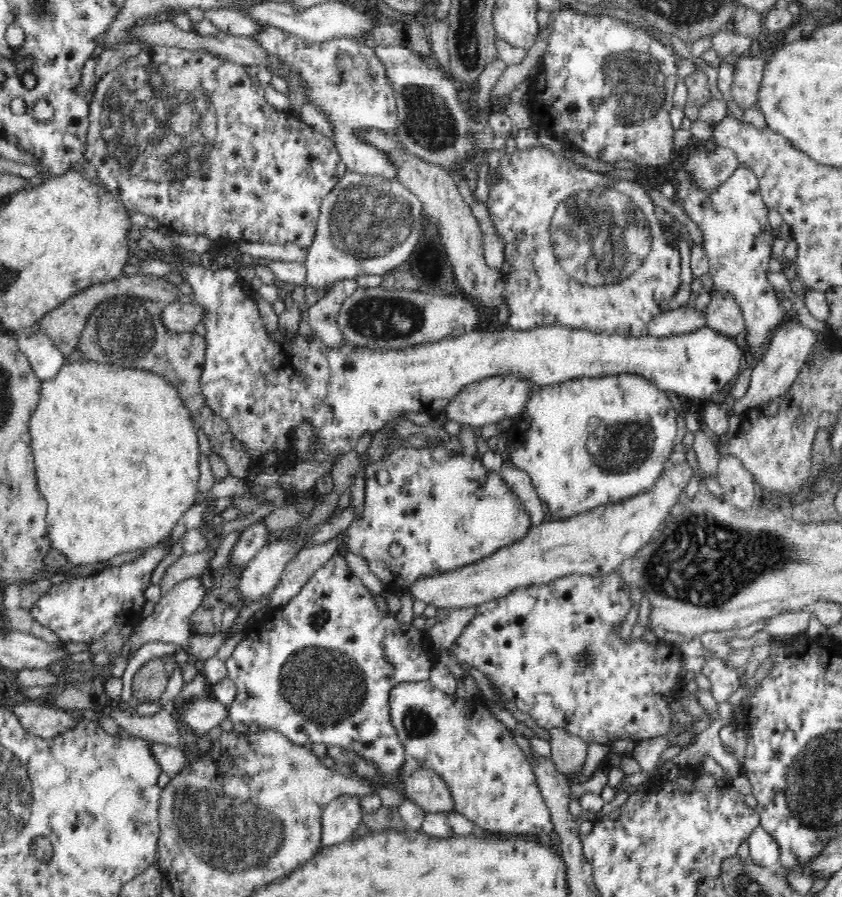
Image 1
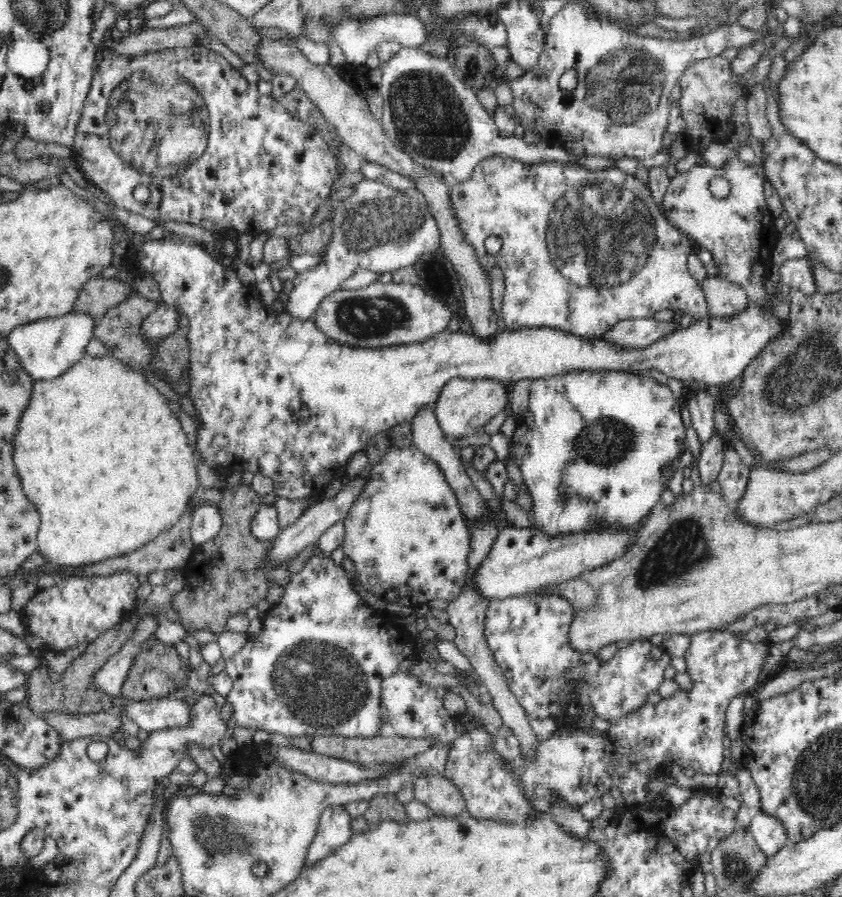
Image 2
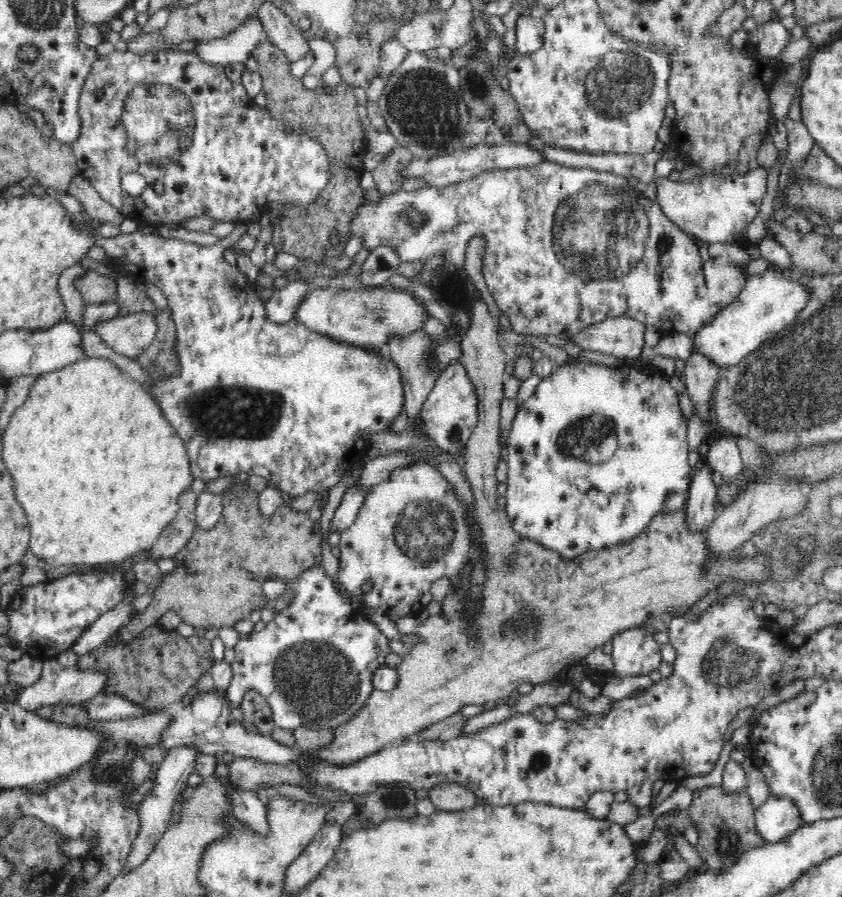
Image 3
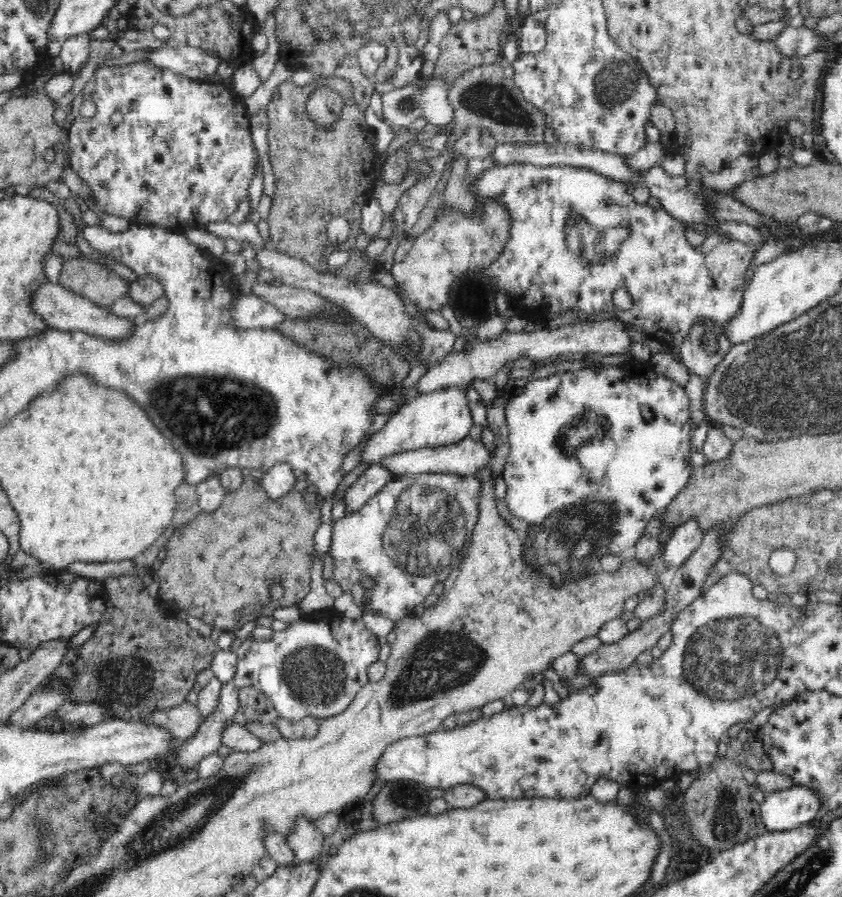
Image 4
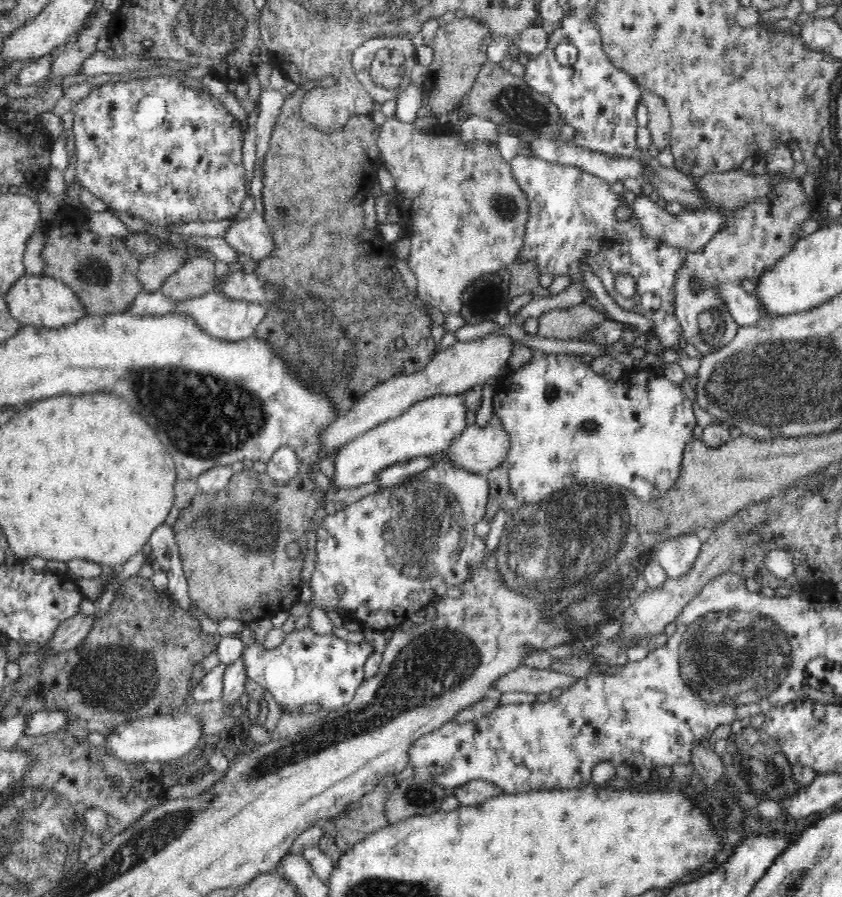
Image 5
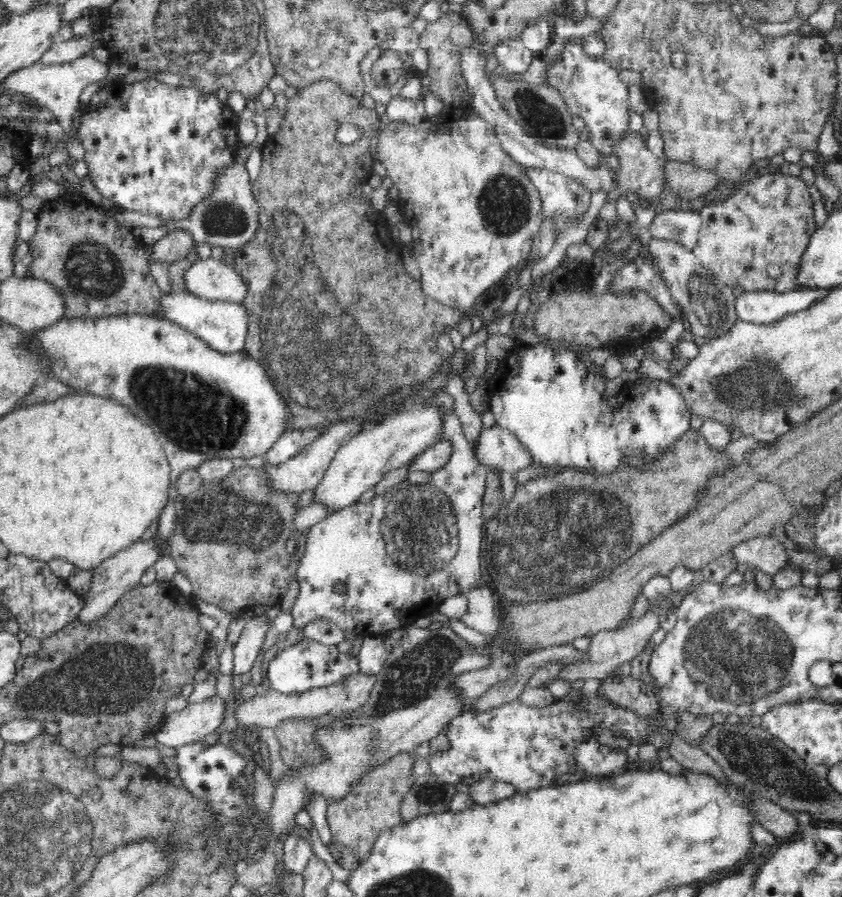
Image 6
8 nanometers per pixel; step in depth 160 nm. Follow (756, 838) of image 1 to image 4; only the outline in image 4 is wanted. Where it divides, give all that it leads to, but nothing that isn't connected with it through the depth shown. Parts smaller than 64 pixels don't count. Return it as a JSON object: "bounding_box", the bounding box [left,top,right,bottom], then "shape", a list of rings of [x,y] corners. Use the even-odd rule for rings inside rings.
{"bounding_box":[761,784,823,831],"shape":[[[794,784],[790,789],[770,793],[761,804],[766,830],[787,831],[814,820],[820,812],[823,798],[816,789]]]}

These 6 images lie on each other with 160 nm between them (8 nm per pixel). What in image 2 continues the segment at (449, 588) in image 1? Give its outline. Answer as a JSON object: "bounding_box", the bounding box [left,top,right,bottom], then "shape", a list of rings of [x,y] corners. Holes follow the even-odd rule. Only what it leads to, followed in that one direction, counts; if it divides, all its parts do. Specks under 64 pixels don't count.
{"bounding_box":[475,520,644,600],"shape":[[[644,520],[631,530],[622,530],[622,532],[602,530],[585,535],[570,534],[567,537],[554,538],[545,536],[536,529],[506,526],[499,530],[489,558],[484,560],[475,584],[483,596],[492,600],[494,597],[506,599],[532,594],[550,584],[576,578],[586,570],[602,566],[602,563],[612,562],[614,558],[620,558],[633,534],[643,522]]]}

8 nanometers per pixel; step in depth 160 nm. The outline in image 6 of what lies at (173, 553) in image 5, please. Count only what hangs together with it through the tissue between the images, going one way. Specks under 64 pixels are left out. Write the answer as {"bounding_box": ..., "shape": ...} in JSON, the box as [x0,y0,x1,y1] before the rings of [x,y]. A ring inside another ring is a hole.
{"bounding_box":[38,313,288,552],"shape":[[[126,313],[124,315],[116,315],[111,317],[102,317],[99,319],[87,319],[82,321],[60,321],[54,323],[52,326],[40,329],[38,332],[40,338],[40,346],[48,350],[48,357],[52,359],[52,377],[58,377],[62,379],[64,383],[76,387],[78,392],[90,393],[104,396],[114,396],[116,401],[124,406],[128,406],[130,410],[136,412],[138,418],[142,418],[156,434],[156,438],[162,442],[162,448],[164,449],[167,461],[169,462],[169,477],[170,484],[168,487],[168,500],[166,506],[163,508],[158,518],[158,531],[156,532],[156,539],[163,546],[164,552],[168,551],[168,540],[173,533],[175,525],[175,516],[177,514],[176,504],[174,500],[178,498],[178,489],[176,489],[176,480],[180,478],[180,475],[184,470],[189,468],[198,468],[200,463],[211,458],[242,458],[243,460],[250,458],[251,456],[265,455],[271,449],[271,446],[276,442],[276,439],[286,431],[288,414],[286,412],[287,406],[283,401],[283,398],[276,394],[276,390],[272,388],[270,380],[266,378],[264,370],[260,368],[260,363],[256,363],[247,353],[243,351],[236,352],[236,354],[220,354],[214,352],[206,346],[205,342],[202,342],[197,336],[194,336],[190,331],[186,330],[183,326],[178,323],[172,322],[168,318],[162,316],[156,316],[152,314],[140,315],[138,313]]]}

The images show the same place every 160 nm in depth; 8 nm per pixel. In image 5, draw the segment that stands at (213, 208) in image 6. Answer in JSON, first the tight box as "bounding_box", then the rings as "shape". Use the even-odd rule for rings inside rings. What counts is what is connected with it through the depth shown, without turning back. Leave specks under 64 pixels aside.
{"bounding_box":[223,211,273,261],"shape":[[[254,211],[248,216],[238,216],[230,215],[225,222],[230,220],[230,226],[228,230],[224,231],[223,239],[232,247],[234,250],[240,254],[250,255],[252,259],[256,261],[258,259],[264,258],[273,247],[273,238],[269,230],[268,224],[265,222],[265,216],[262,216],[260,212]]]}

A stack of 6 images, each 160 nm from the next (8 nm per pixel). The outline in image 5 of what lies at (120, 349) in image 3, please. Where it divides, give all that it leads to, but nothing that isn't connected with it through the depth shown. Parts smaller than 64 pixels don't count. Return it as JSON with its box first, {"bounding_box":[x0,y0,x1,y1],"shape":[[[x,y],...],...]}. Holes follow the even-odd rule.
{"bounding_box":[4,274,87,329],"shape":[[[44,274],[19,276],[6,290],[4,300],[10,316],[22,327],[34,325],[54,329],[73,323],[87,314],[68,285]]]}

